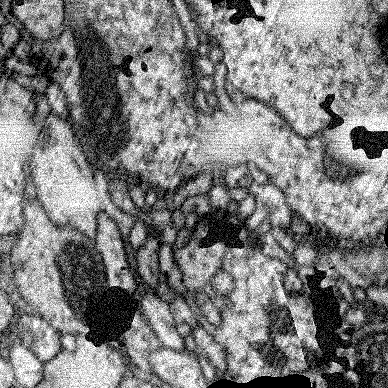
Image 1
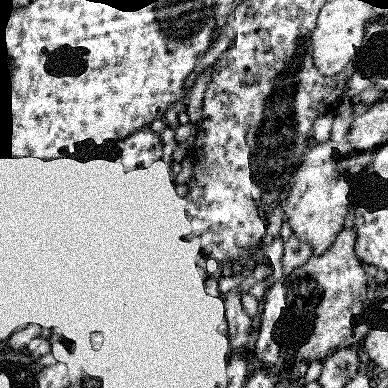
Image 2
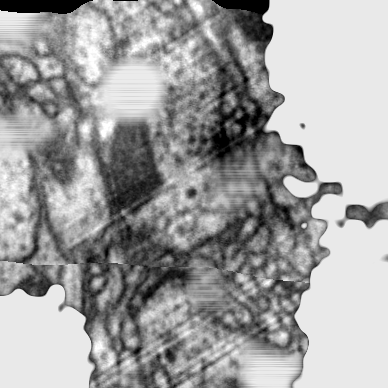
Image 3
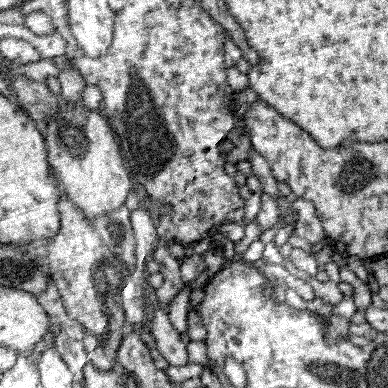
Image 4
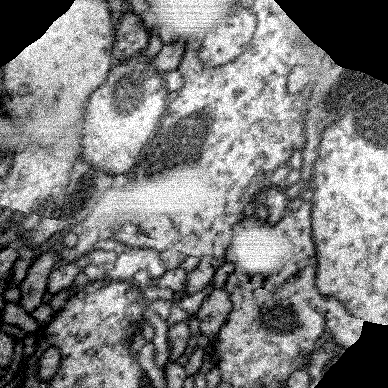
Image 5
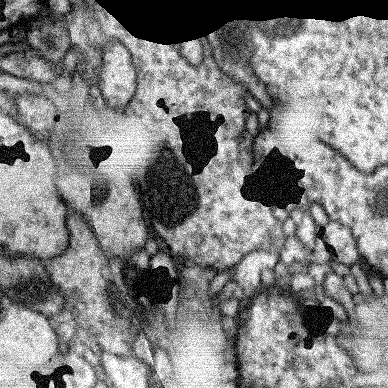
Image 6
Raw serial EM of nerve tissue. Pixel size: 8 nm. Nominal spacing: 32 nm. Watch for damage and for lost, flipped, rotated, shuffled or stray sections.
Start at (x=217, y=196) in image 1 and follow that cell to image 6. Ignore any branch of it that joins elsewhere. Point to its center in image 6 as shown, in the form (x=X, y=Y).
(x=295, y=253)

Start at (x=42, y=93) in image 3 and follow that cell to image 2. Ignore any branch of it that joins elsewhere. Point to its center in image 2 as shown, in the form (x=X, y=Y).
(x=369, y=96)

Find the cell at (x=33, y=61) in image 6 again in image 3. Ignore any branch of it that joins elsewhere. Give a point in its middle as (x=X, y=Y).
(x=21, y=73)

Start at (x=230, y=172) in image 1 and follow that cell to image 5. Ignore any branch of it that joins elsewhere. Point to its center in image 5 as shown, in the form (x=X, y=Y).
(x=196, y=279)

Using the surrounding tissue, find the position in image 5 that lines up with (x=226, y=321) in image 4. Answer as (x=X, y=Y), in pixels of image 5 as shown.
(x=85, y=317)

